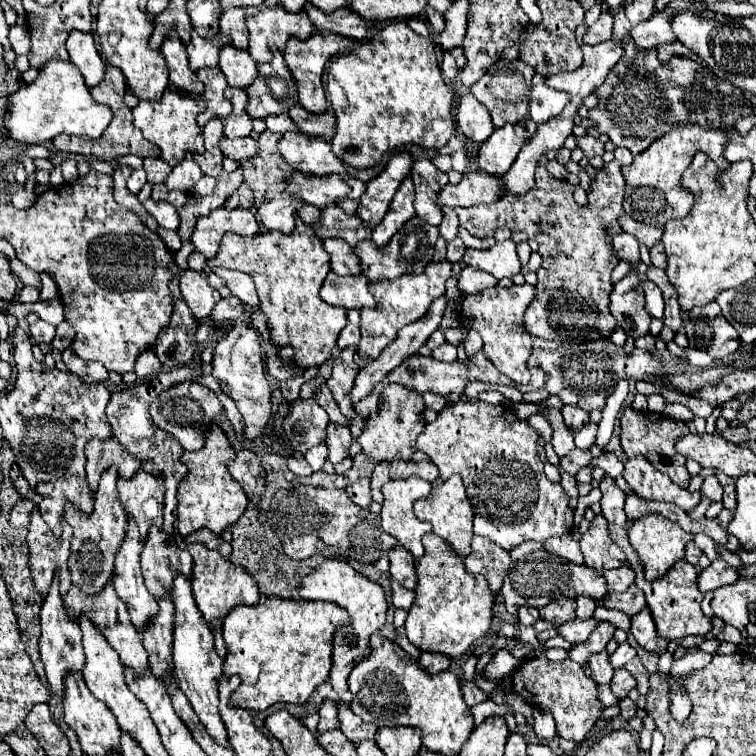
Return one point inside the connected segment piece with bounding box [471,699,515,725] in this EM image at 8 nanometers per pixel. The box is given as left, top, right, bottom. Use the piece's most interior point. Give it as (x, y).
(480, 712)

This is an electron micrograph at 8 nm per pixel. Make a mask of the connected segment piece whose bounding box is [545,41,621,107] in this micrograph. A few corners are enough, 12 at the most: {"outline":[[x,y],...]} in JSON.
{"outline":[[617,41],[583,45],[583,65],[547,77],[571,103],[601,85],[621,59]]}

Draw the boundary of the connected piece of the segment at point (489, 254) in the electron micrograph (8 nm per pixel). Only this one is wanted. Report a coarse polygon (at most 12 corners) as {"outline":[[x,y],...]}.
{"outline":[[511,239],[491,249],[467,249],[463,263],[497,279],[513,277],[521,263]]}

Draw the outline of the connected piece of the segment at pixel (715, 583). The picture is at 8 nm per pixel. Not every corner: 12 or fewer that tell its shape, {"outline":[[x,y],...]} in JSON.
{"outline":[[723,559],[699,573],[703,593],[735,583],[739,571]]}

